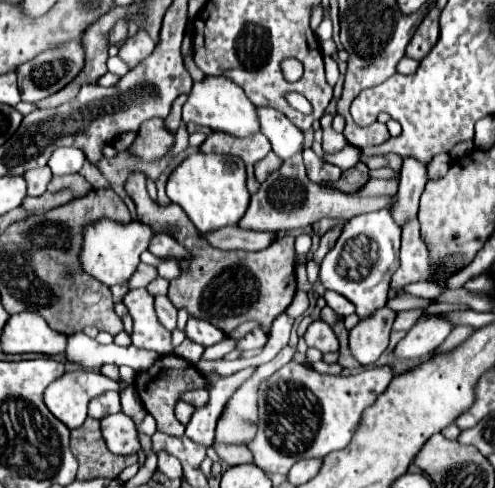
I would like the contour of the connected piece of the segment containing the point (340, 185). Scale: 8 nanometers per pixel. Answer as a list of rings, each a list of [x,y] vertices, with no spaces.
[[[357,163],[355,167],[343,171],[337,181],[321,181],[321,183],[323,183],[323,187],[335,187],[339,191],[351,193],[351,191],[359,191],[367,183],[367,179],[369,179],[367,165],[365,163]]]

